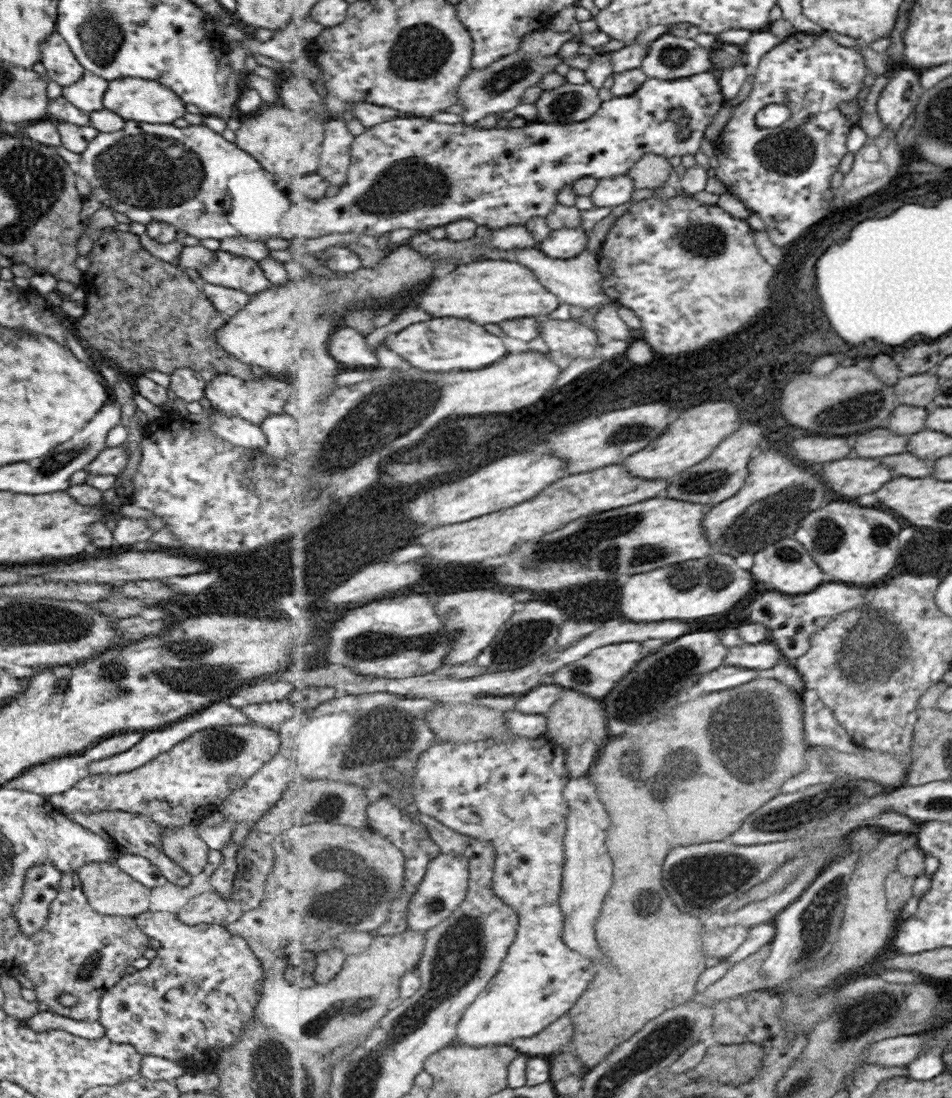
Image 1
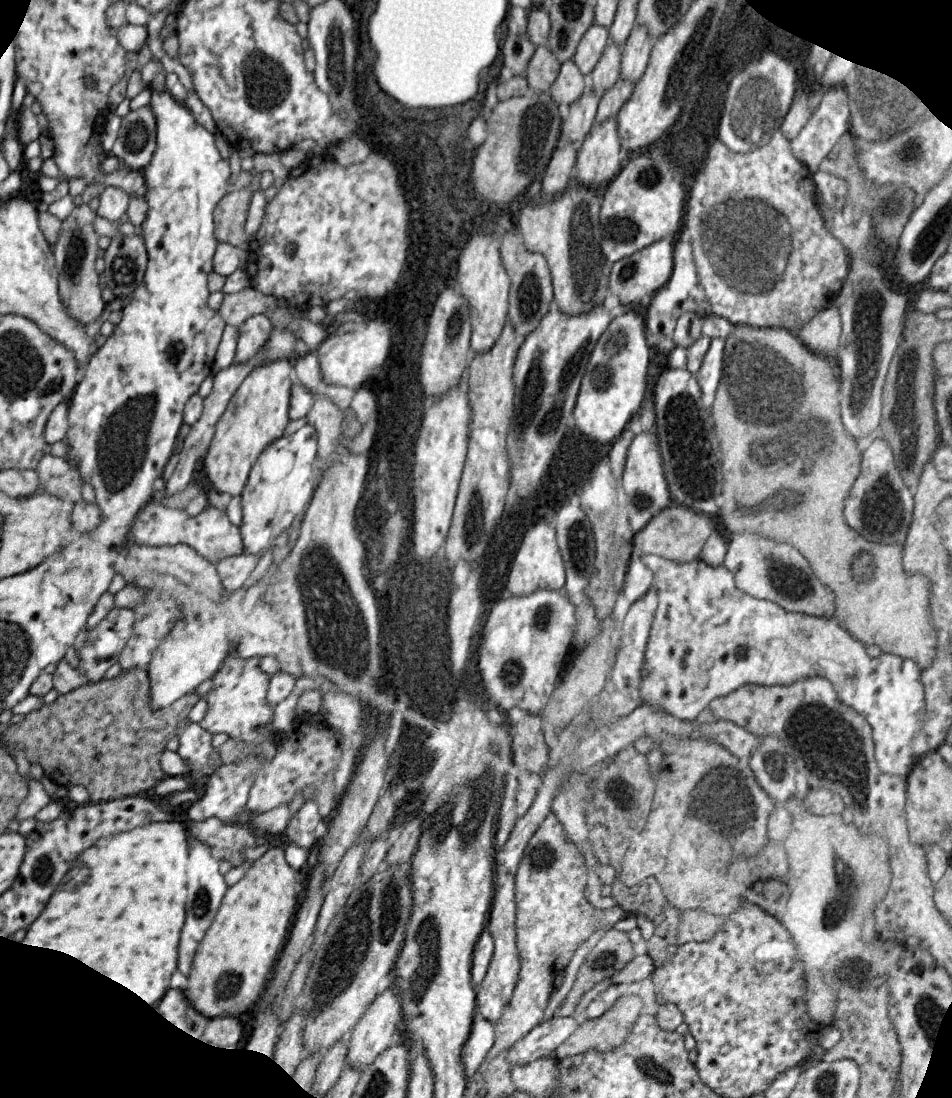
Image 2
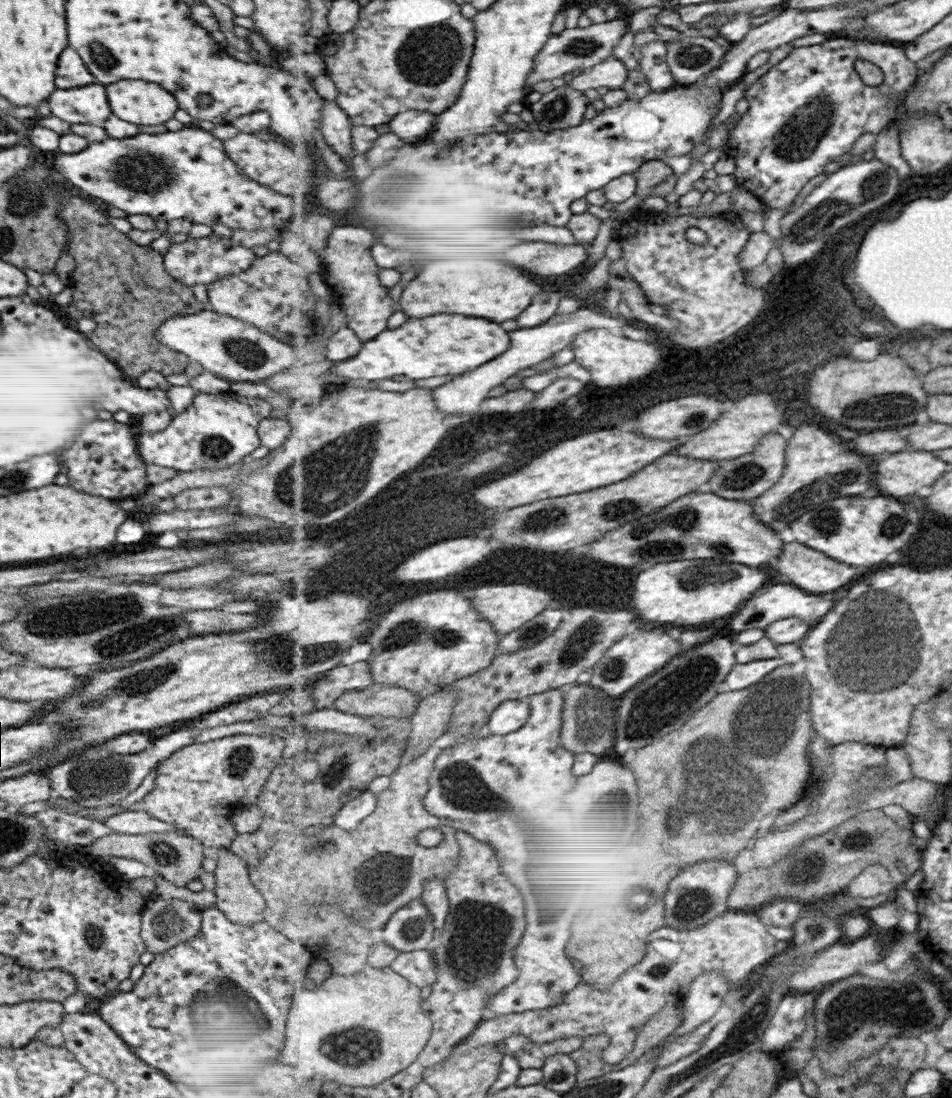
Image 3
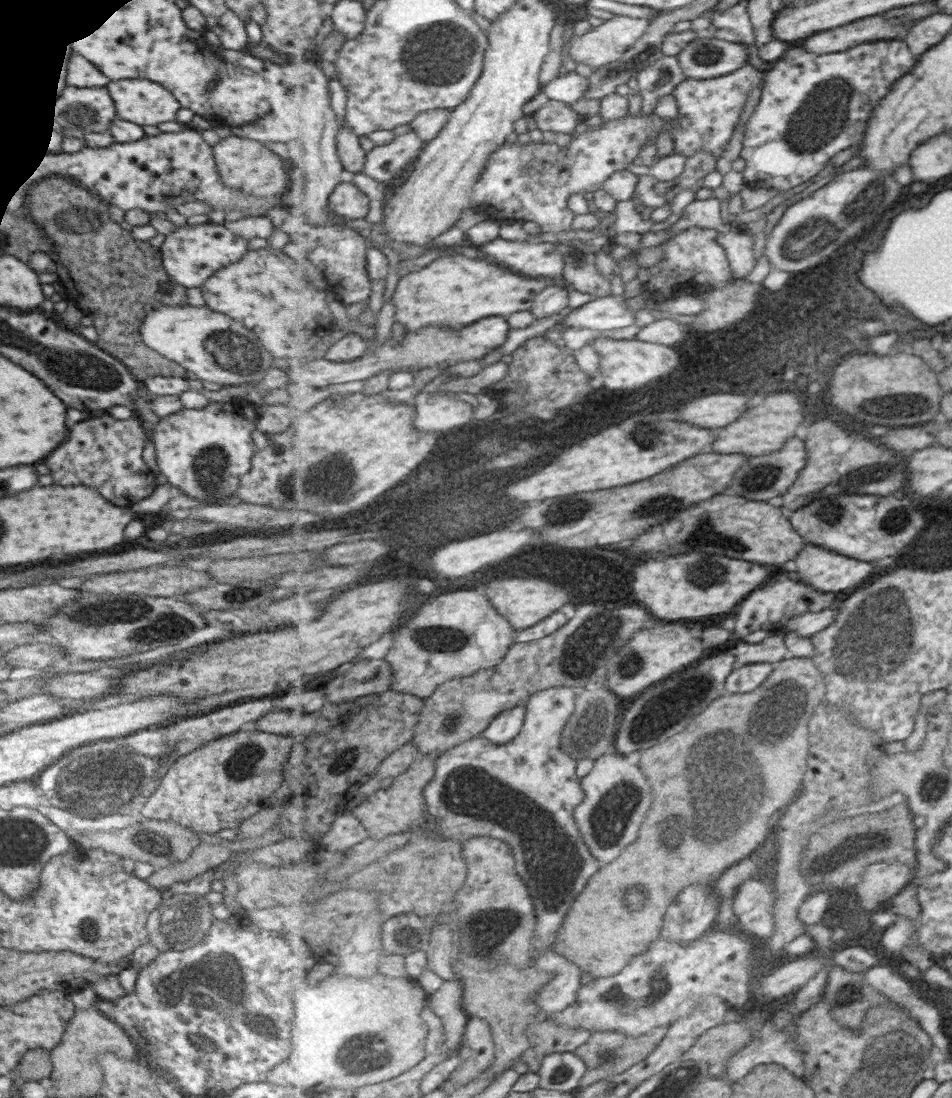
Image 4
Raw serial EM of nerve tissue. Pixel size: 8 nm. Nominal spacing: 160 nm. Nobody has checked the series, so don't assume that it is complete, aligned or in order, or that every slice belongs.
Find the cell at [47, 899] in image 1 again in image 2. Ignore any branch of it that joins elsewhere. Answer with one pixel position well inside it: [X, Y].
[539, 1078]

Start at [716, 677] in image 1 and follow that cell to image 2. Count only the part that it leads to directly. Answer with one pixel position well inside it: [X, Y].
[711, 372]

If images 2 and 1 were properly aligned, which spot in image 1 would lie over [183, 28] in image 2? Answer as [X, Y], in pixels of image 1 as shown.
[801, 47]

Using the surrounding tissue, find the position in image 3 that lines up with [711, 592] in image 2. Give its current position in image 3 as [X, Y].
[547, 777]

